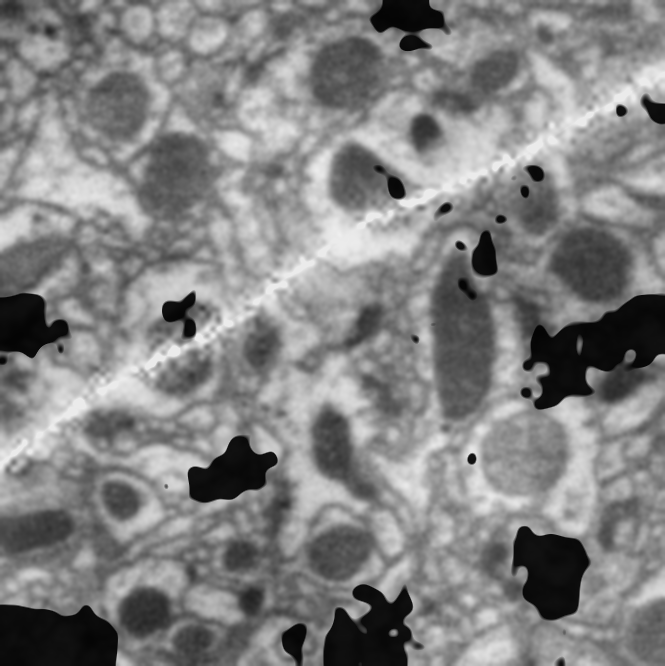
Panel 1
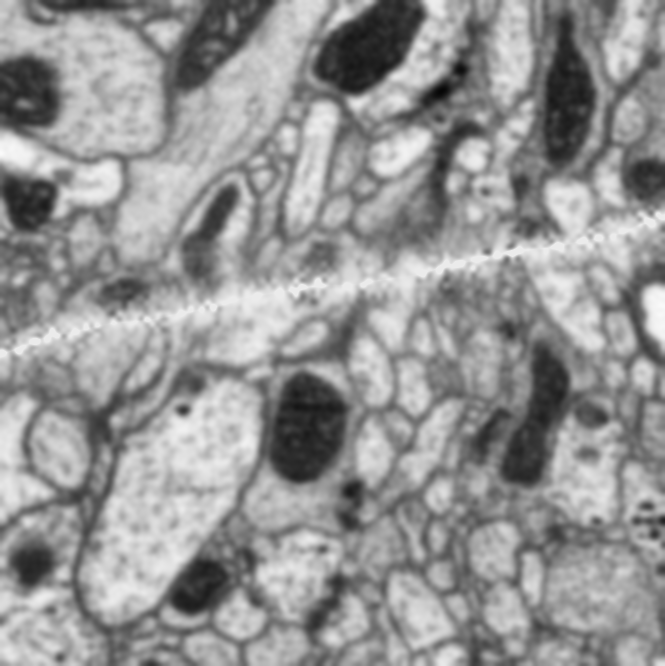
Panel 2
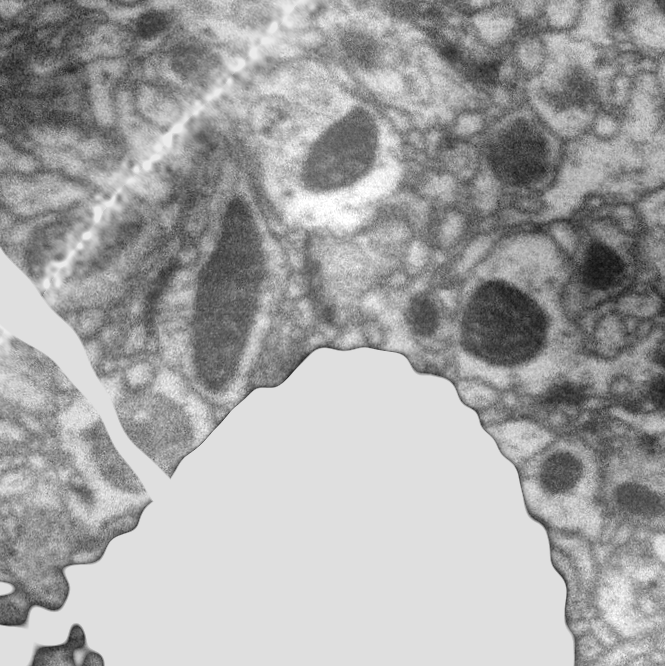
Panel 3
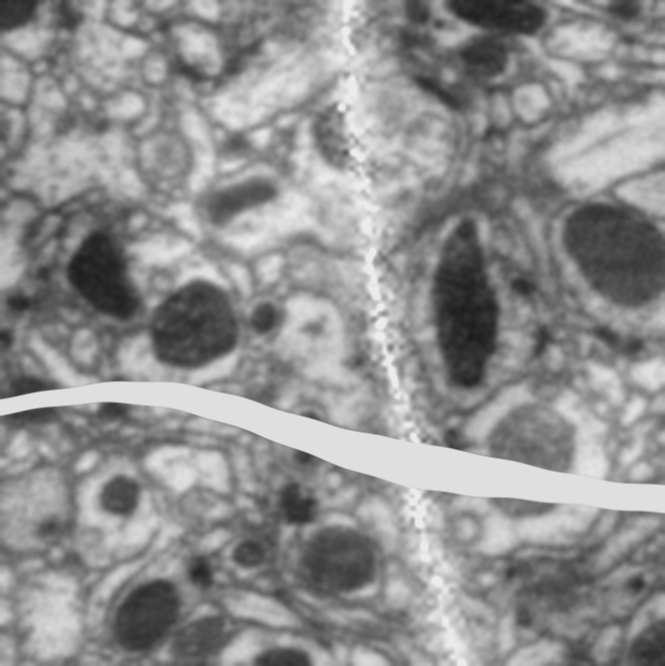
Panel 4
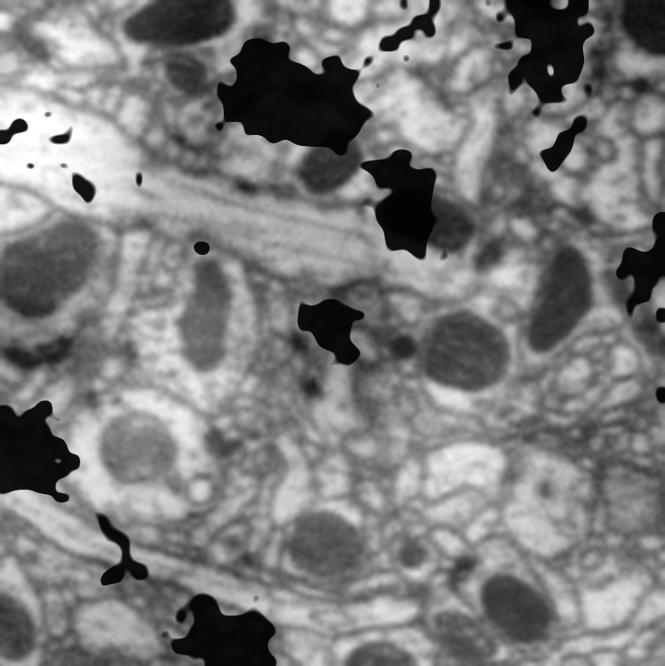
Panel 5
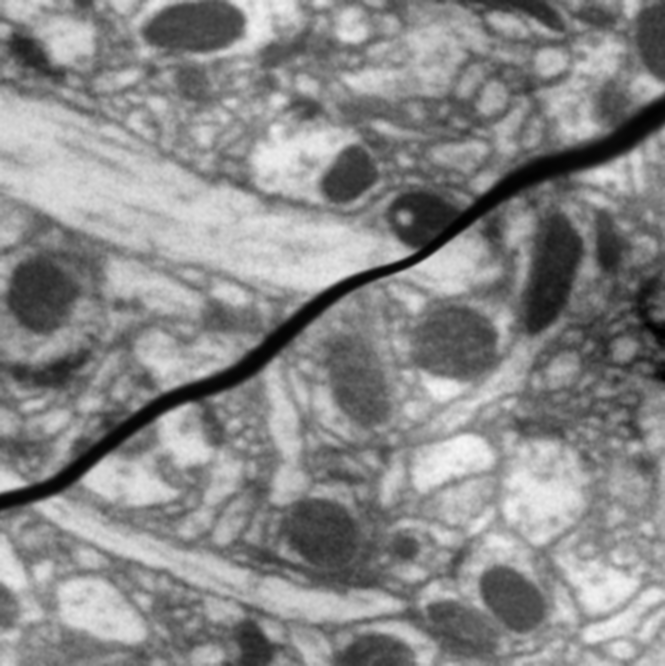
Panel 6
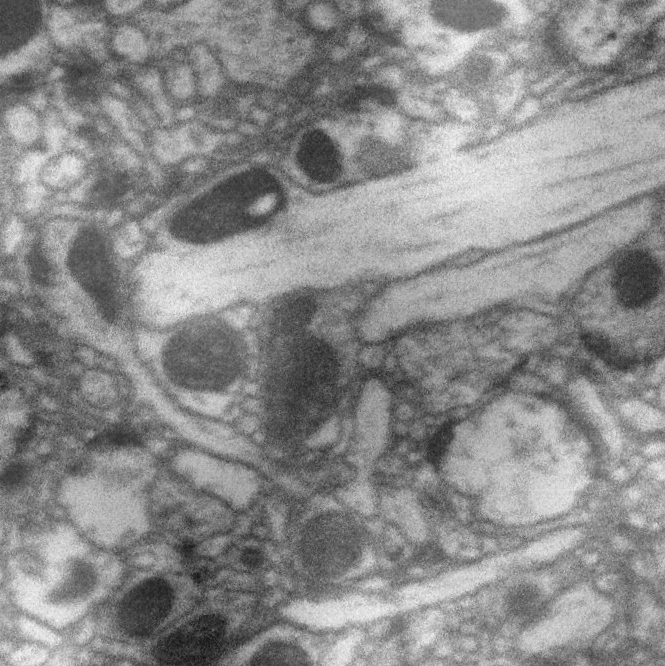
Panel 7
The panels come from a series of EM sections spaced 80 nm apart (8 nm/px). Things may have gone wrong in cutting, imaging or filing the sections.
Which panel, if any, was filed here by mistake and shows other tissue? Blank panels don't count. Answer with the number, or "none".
2

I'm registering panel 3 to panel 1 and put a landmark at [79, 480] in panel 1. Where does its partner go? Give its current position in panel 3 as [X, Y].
[600, 454]

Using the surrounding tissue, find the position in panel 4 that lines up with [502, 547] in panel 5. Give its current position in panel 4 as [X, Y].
[159, 551]

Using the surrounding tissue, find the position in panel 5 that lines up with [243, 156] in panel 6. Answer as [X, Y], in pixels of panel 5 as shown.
[233, 137]

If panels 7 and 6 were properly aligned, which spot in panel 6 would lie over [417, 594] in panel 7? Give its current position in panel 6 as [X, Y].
[240, 582]

